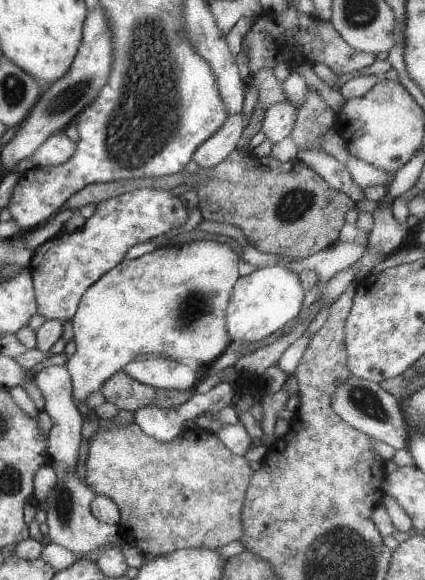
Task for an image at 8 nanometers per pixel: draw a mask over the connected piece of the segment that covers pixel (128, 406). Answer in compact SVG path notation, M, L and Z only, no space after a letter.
M121 369L102 384L101 394L110 402L134 413L144 406L176 409L192 398L194 391L168 391L156 389L130 379Z

